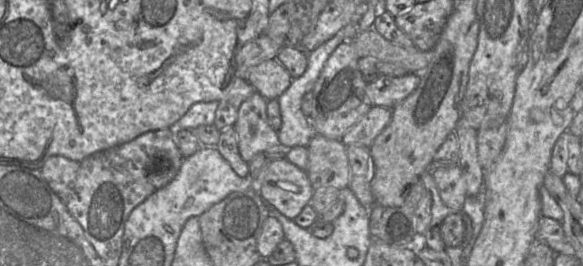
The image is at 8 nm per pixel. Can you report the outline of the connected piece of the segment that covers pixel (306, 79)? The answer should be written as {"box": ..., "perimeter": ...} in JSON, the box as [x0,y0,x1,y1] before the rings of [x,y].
{"box":[276,36,349,147],"perimeter":[[[333,36],[326,42],[315,48],[313,51],[308,52],[308,62],[305,72],[298,78],[293,79],[290,86],[276,99],[279,104],[281,114],[281,126],[277,130],[277,135],[280,144],[286,147],[307,146],[312,136],[315,134],[311,121],[305,117],[301,110],[301,101],[303,96],[311,92],[315,82],[317,81],[321,70],[329,56],[337,48],[339,44],[349,39],[340,38],[340,36]]]}

